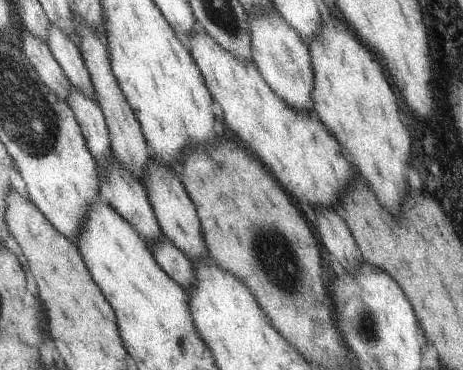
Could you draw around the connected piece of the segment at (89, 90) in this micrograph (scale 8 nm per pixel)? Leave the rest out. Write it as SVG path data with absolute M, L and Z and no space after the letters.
M54 26L48 30L46 43L72 87L96 100L94 86L77 43Z

